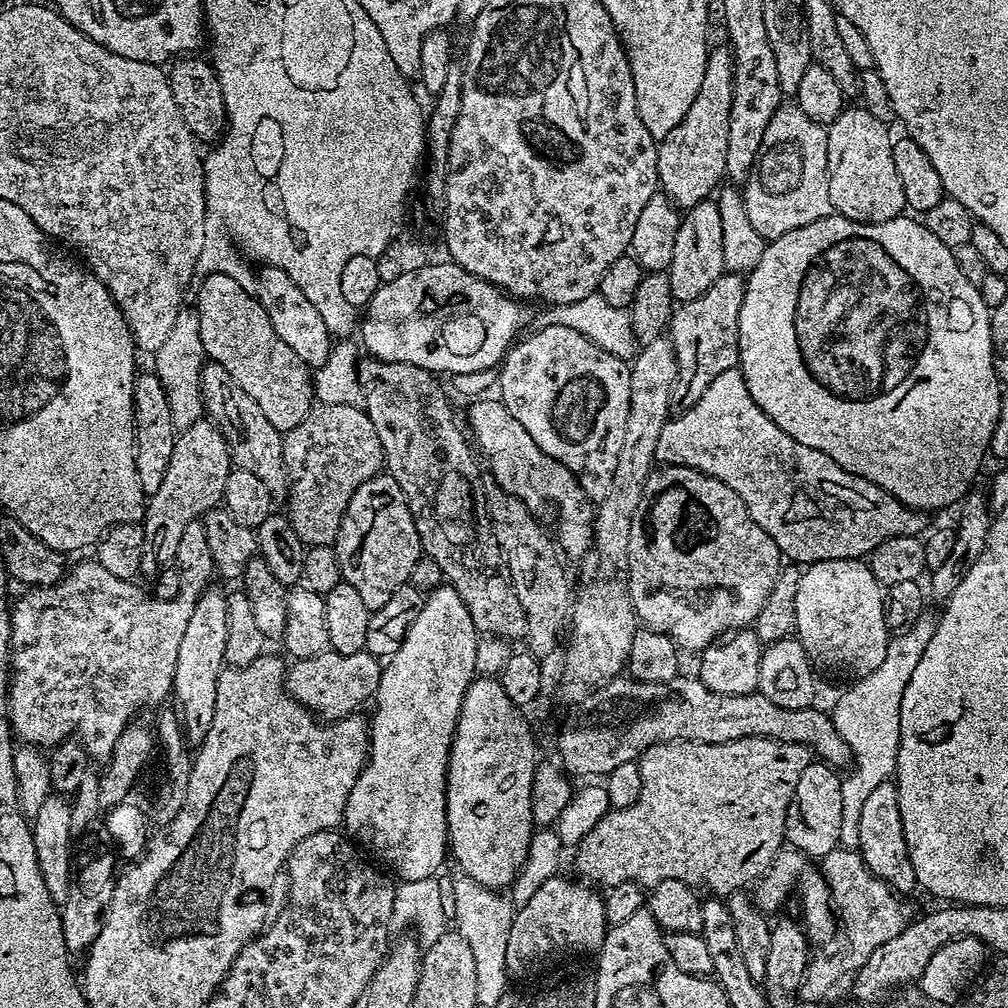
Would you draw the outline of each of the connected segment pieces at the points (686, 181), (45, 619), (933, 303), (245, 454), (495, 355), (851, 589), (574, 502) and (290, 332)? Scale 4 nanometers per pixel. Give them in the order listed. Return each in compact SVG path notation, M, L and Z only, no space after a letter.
M713 47L708 53L706 74L686 118L659 141L656 150L659 191L677 209L687 210L709 199L721 187L726 173L726 142L730 135L730 106L732 105L732 54L727 47Z
M192 520L186 530L182 533L182 542L178 542L178 550L174 567L180 574L180 589L174 598L168 601L157 600L151 595L148 596L131 580L117 578L115 574L110 574L95 558L80 560L76 565L69 567L64 573L64 577L57 583L51 584L49 588L28 588L25 596L20 601L13 603L10 608L9 619L9 642L8 650L10 653L10 675L8 678L8 722L12 730L13 737L21 745L39 746L47 750L53 744L67 740L73 734L75 739L86 749L87 755L102 756L108 758L112 753L114 742L122 734L122 730L127 728L129 723L137 719L136 712L143 708L152 708L155 704L160 704L165 699L169 699L172 691L172 678L174 676L174 666L178 662L178 646L182 642L182 634L186 631L186 622L190 622L190 614L194 614L194 606L198 598L203 594L205 588L213 583L214 565L210 554L210 542L206 542L206 532L200 520Z
M833 214L798 230L790 230L777 240L767 241L760 261L744 281L744 297L738 314L738 367L744 375L746 390L750 390L750 398L758 402L778 430L790 434L794 442L810 446L810 450L822 450L822 454L834 458L838 466L874 482L906 507L931 514L935 508L959 505L973 487L972 479L984 455L987 457L990 452L994 426L998 422L1002 381L992 364L992 314L982 300L979 287L962 274L953 249L938 242L919 219L911 218L916 219L901 214L890 222L863 224Z
M205 363L200 374L200 393L207 419L219 428L222 438L228 443L228 455L235 467L250 470L257 478L262 478L266 490L273 498L284 498L288 494L288 475L284 465L284 437L277 428L270 426L266 414L258 407L258 402L222 370L222 366Z
M429 262L424 268L402 274L402 278L394 278L394 282L381 283L380 289L363 309L358 336L364 339L364 348L368 351L365 353L369 357L418 366L433 374L452 372L453 377L458 377L495 369L503 361L504 353L512 347L517 336L531 325L533 315L531 303L509 296L490 282L470 274L462 266L451 262Z
M863 559L823 560L817 564L807 565L800 573L798 598L796 599L795 639L806 650L813 665L821 664L824 668L837 668L840 672L853 672L859 678L878 670L882 658L886 658L886 646L890 633L884 617L885 589L877 582Z
M476 398L472 405L468 408L468 428L472 431L471 439L476 439L475 447L480 447L479 455L488 459L488 468L491 479L502 490L506 490L510 494L514 494L522 502L526 502L526 506L537 514L543 513L544 507L549 504L556 511L556 532L555 539L558 541L558 548L565 557L577 556L583 557L588 549L592 547L592 522L594 519L593 501L587 499L582 490L580 483L574 478L574 474L570 474L570 470L566 470L566 466L562 466L562 462L558 462L554 458L550 458L540 449L538 442L534 442L534 438L530 438L530 434L526 434L526 429L522 427L522 422L518 422L518 418L514 418L514 414L510 414L510 410L506 410L506 406L499 399L480 400L484 398Z
M267 266L259 270L261 272L256 276L254 295L259 300L262 310L266 310L266 318L270 318L270 326L274 326L278 338L282 338L282 342L286 342L286 346L290 346L294 354L298 354L298 358L302 358L302 362L307 364L309 369L317 370L316 368L320 367L323 369L332 356L330 354L334 337L326 330L326 322L322 322L322 314L318 314L318 310L314 310L313 304L310 303L310 298L306 298L306 294L302 294L302 290L294 286L286 270Z

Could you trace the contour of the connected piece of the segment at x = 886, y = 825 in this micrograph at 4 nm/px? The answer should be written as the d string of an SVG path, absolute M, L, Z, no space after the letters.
M887 782L877 786L866 798L862 814L859 815L858 842L860 856L879 880L886 881L900 894L908 894L904 892L917 887L914 866L910 862L910 854L906 846L906 834L902 830L902 814L898 814L898 794L895 783Z

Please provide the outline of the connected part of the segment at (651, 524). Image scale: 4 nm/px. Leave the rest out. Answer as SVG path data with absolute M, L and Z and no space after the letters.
M664 464L648 476L630 526L626 565L632 609L643 627L664 632L681 652L701 653L729 630L744 630L756 621L781 567L782 553L774 538L750 518L730 486L684 464Z

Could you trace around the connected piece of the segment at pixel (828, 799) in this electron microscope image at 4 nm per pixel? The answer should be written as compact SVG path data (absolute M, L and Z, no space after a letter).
M813 762L802 770L798 786L794 786L794 798L788 807L784 827L784 839L805 857L819 858L830 854L830 850L841 847L842 834L842 790L841 773L830 764Z

